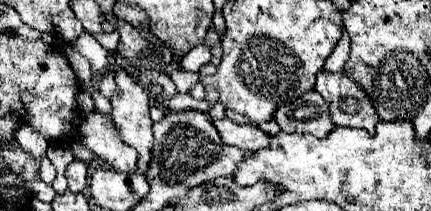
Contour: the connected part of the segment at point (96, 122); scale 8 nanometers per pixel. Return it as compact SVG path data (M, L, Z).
M88 114L82 122L82 144L88 144L104 162L118 172L138 172L138 152L126 146L114 132L114 126L100 114Z

